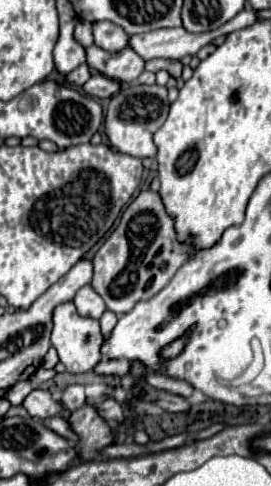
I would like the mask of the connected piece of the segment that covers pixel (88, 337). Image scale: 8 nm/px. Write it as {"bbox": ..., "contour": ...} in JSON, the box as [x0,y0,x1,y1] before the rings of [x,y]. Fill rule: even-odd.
{"bbox":[51,316,101,372],"contour":[[[53,316],[51,344],[55,346],[59,360],[65,364],[67,372],[89,372],[89,370],[93,370],[93,366],[101,360],[99,336],[101,336],[99,320],[81,316],[81,322],[69,322],[69,316]]]}

